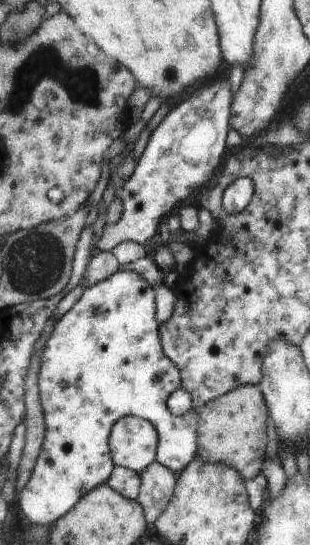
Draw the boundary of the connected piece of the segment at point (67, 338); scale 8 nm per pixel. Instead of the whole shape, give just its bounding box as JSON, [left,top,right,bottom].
[20,270,201,527]

